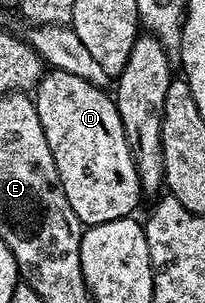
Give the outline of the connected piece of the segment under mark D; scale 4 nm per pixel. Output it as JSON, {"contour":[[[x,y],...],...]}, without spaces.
{"contour":[[[50,69],[43,74],[32,95],[40,113],[40,125],[44,125],[44,137],[48,137],[48,149],[52,149],[52,157],[56,161],[56,173],[60,177],[64,197],[68,197],[72,213],[76,213],[86,227],[104,225],[104,221],[129,219],[135,214],[138,202],[144,199],[136,165],[124,137],[124,125],[120,121],[117,102],[106,94],[103,88],[84,81],[84,77]]]}

